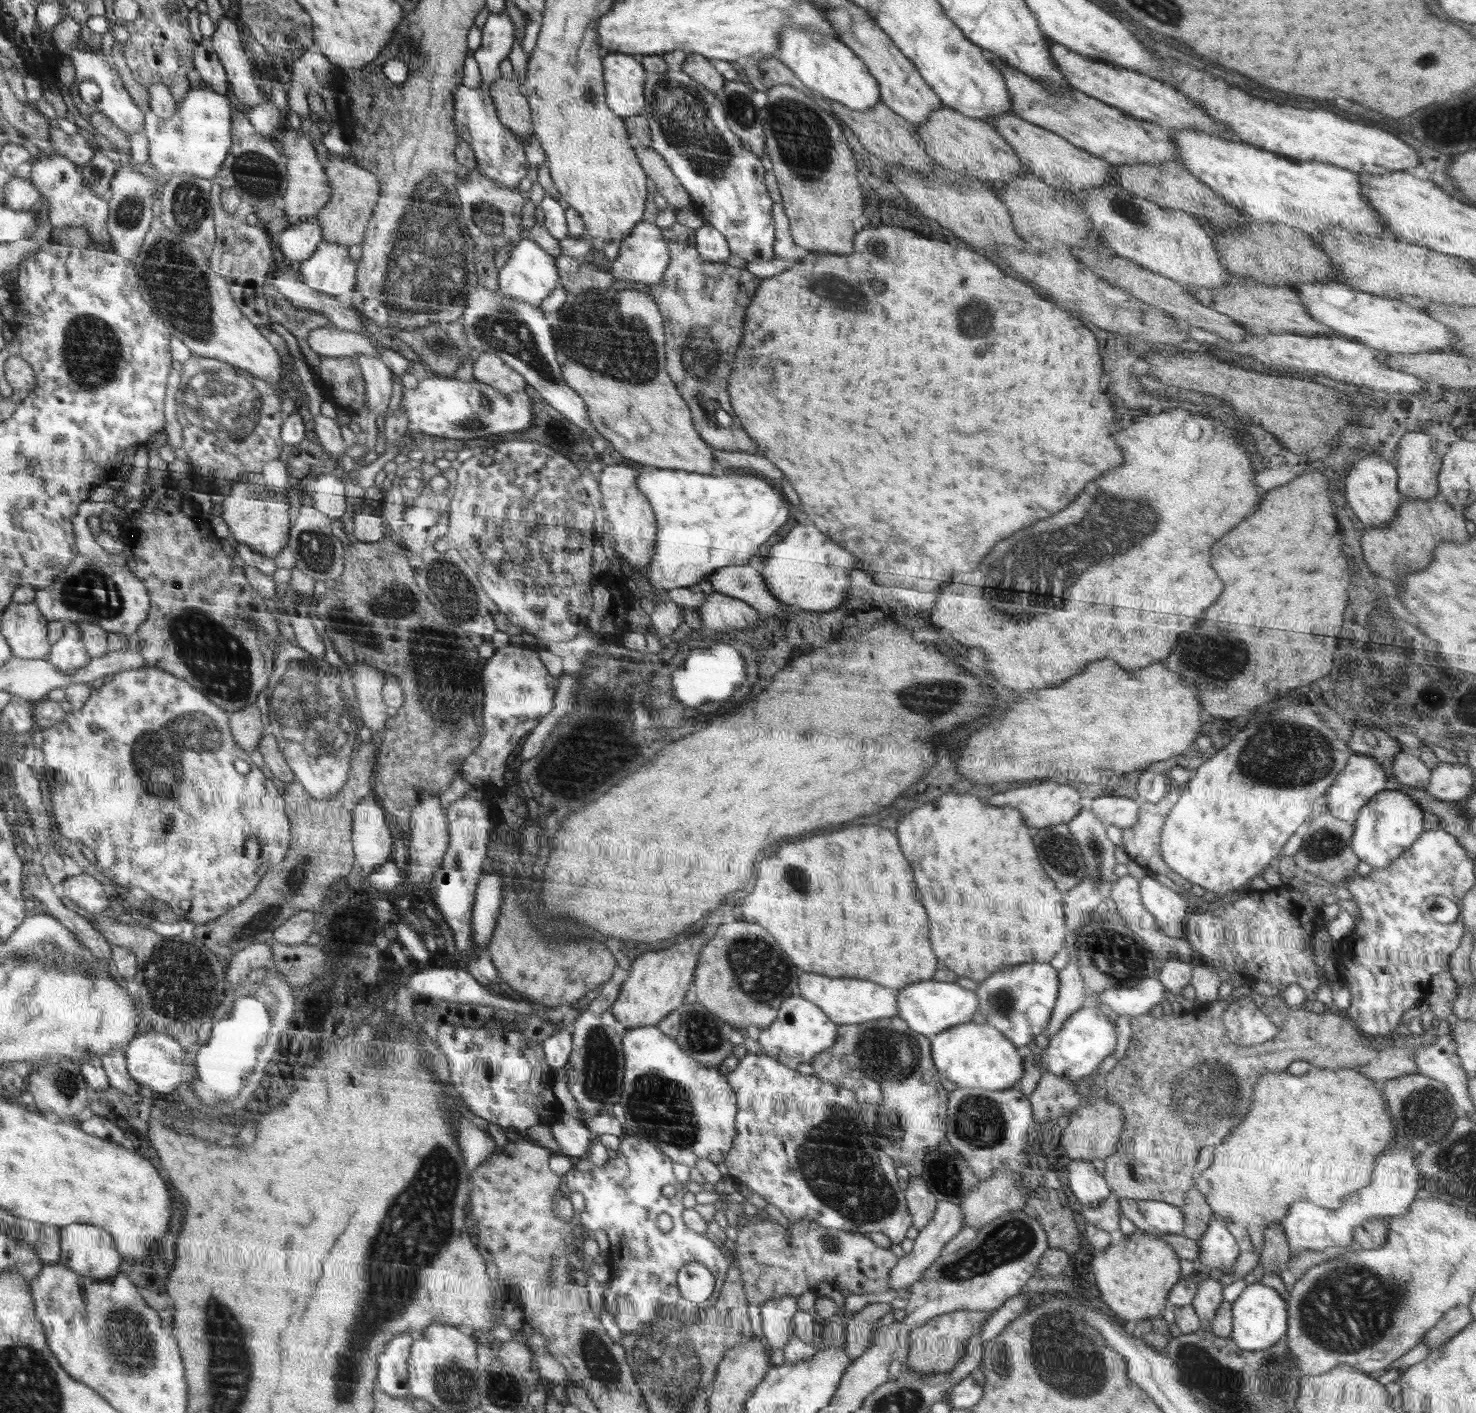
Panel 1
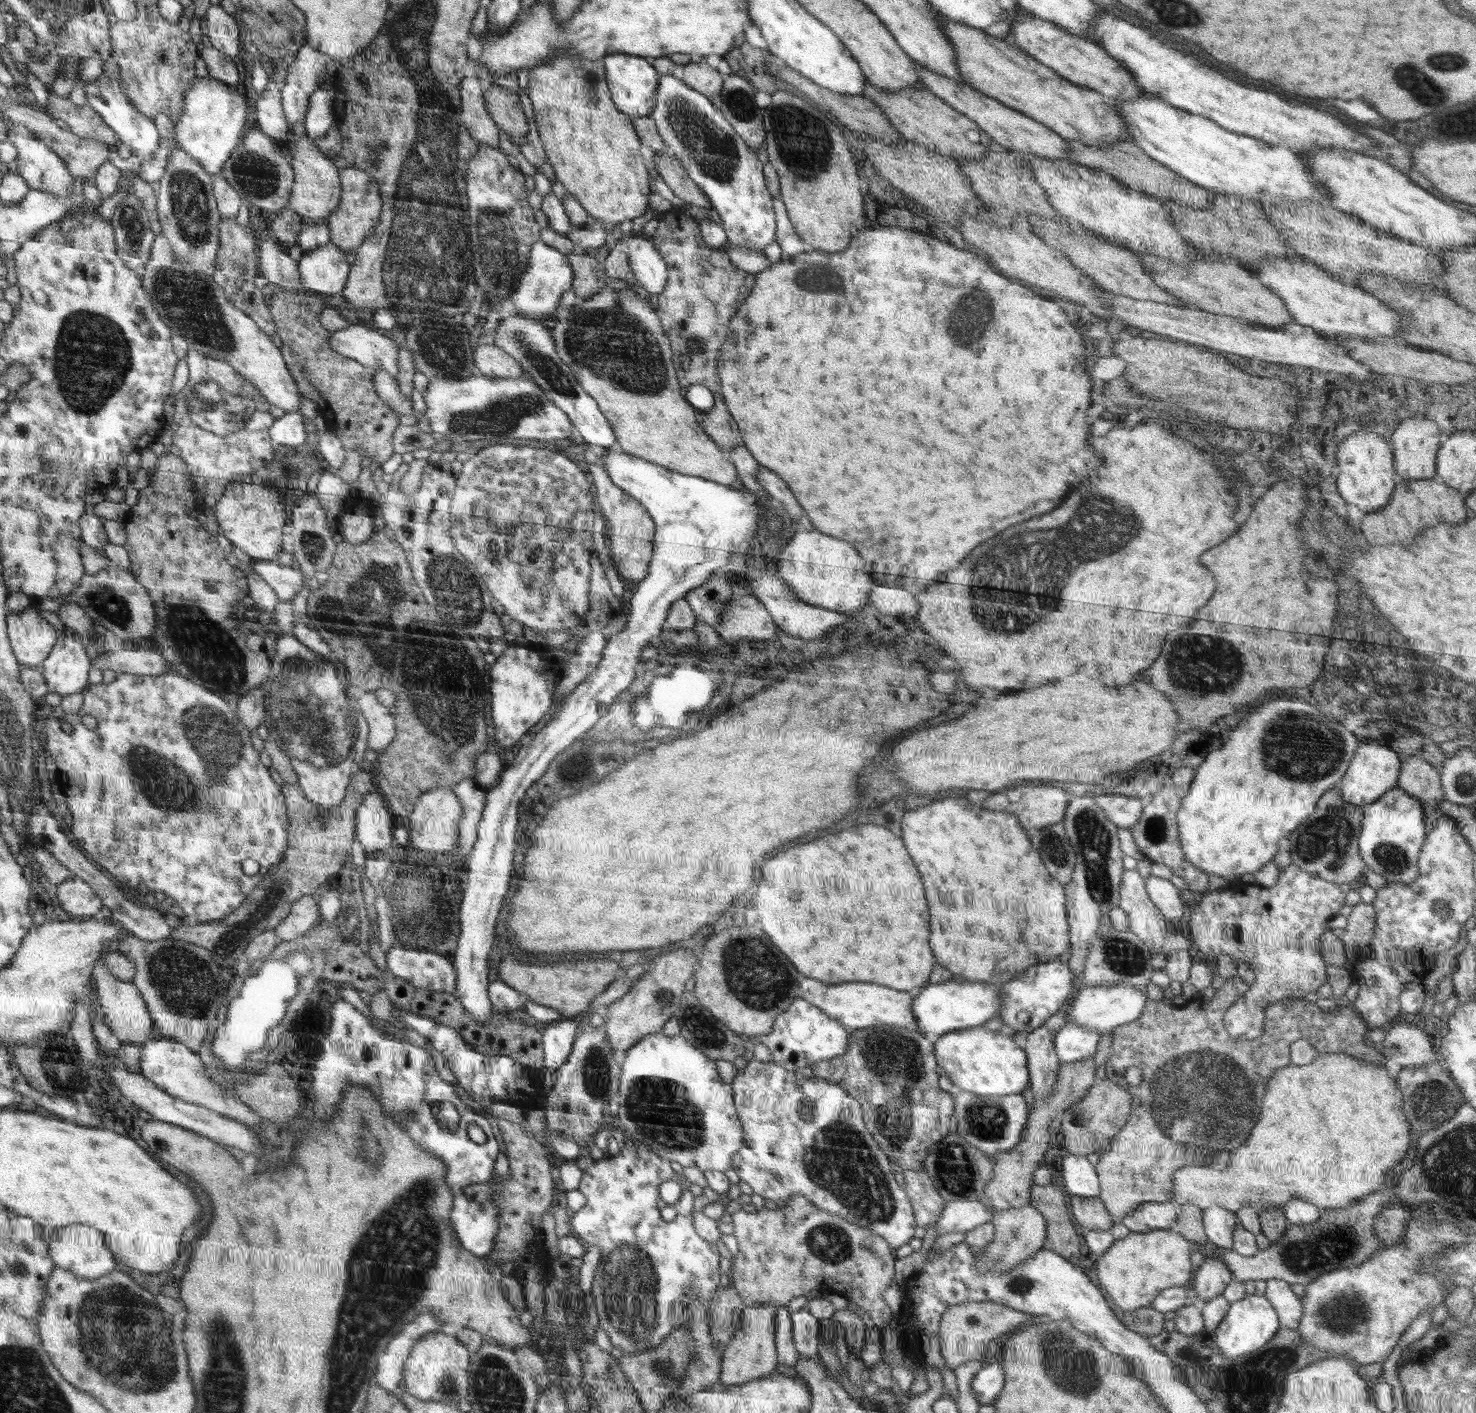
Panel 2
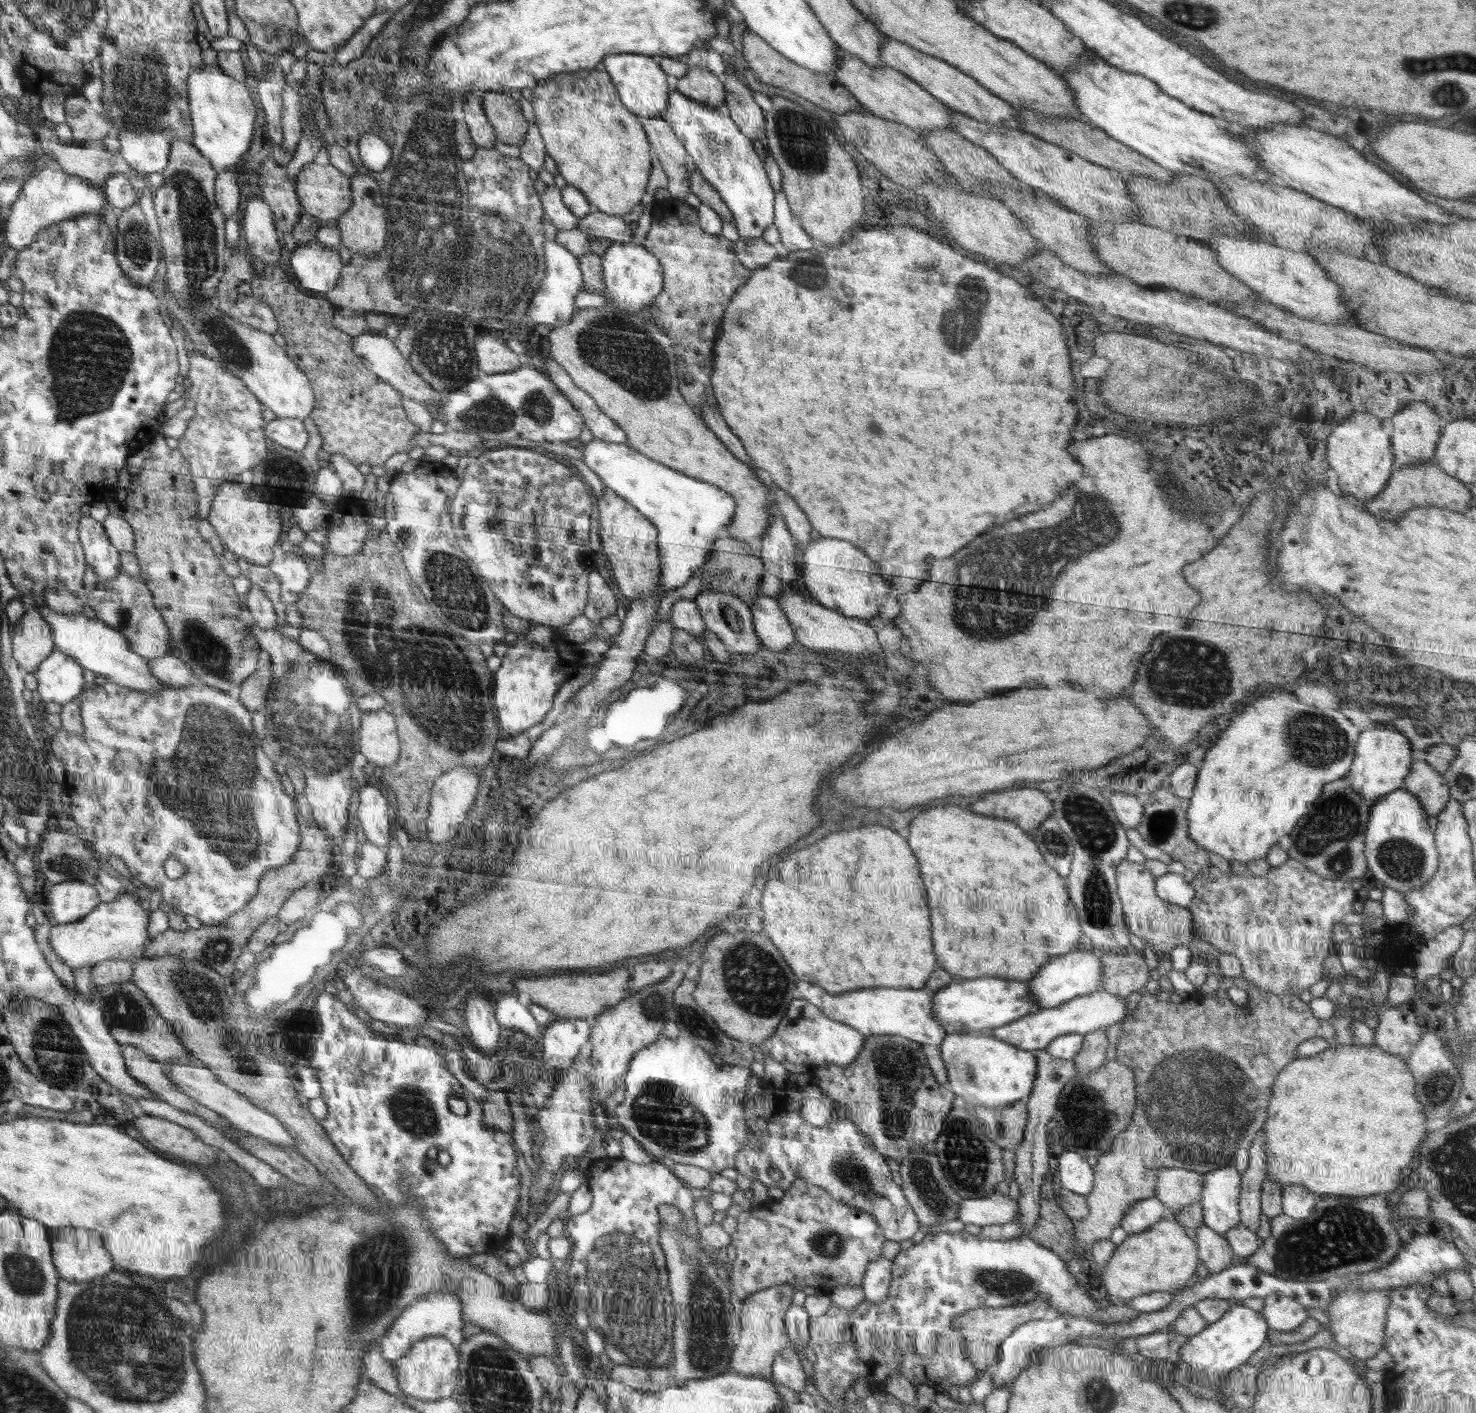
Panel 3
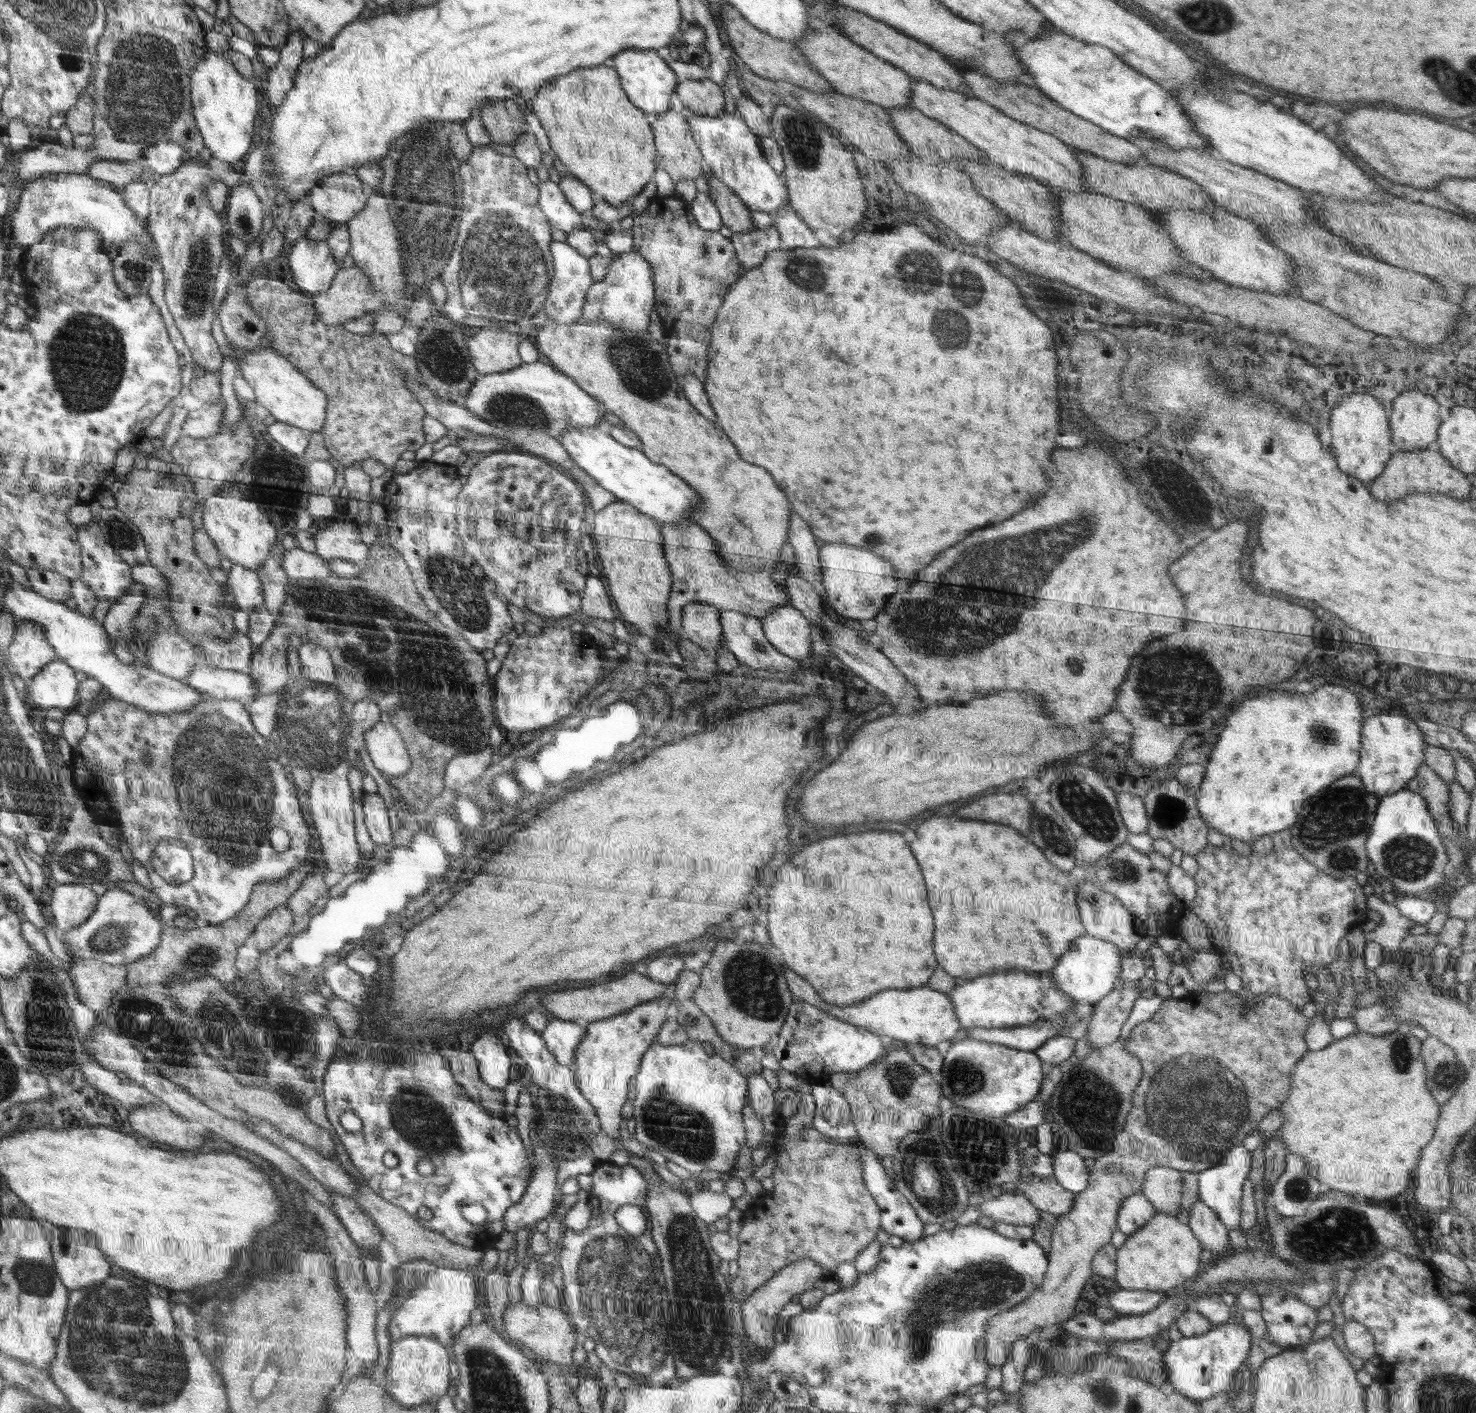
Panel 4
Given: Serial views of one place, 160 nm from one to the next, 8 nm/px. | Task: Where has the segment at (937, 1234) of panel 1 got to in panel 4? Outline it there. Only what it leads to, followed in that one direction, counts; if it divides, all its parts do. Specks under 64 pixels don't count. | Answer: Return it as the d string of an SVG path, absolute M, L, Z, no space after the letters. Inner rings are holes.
M1003 1192L998 1198L989 1196L977 1204L981 1216L993 1218L995 1222L1015 1225L1035 1225L1039 1221L1039 1210L1020 1192Z

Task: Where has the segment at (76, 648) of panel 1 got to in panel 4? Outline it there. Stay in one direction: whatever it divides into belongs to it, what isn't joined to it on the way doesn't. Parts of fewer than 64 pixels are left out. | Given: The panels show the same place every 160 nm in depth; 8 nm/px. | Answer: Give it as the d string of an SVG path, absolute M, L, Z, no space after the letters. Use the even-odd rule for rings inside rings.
M56 659L32 677L27 697L42 711L44 708L70 708L76 700L76 690L79 688L74 669Z

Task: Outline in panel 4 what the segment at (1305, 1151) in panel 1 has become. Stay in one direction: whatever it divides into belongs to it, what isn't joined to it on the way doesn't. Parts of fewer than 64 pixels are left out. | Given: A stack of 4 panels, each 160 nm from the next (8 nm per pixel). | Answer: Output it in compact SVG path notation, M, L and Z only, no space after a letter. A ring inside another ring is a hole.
M1402 1025L1398 1030L1390 1034L1383 1034L1378 1038L1367 1032L1358 1031L1343 1040L1336 1040L1323 1050L1309 1051L1294 1066L1288 1096L1279 1107L1282 1115L1284 1115L1284 1123L1279 1128L1278 1135L1287 1145L1289 1154L1297 1154L1304 1159L1308 1175L1312 1176L1312 1179L1318 1180L1324 1190L1366 1196L1366 1198L1390 1198L1390 1196L1396 1196L1396 1194L1407 1190L1408 1184L1411 1182L1412 1170L1416 1168L1416 1164L1420 1160L1420 1152L1430 1142L1441 1114L1441 1106L1434 1101L1426 1089L1426 1065L1424 1065L1424 1060L1420 1059L1422 1048L1423 1042L1417 1040L1406 1025ZM1169 1166L1147 1170L1142 1182L1144 1195L1160 1213L1175 1216L1181 1212L1182 1174Z

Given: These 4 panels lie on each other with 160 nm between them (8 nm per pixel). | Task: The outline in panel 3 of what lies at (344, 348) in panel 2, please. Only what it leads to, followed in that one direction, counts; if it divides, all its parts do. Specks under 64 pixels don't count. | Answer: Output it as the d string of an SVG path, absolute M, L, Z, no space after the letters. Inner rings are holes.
M378 332L360 333L354 337L355 354L362 360L368 370L375 372L381 379L391 383L402 396L426 404L431 400L436 408L441 407L442 393L434 390L409 364L409 360L401 355L396 345L384 334Z

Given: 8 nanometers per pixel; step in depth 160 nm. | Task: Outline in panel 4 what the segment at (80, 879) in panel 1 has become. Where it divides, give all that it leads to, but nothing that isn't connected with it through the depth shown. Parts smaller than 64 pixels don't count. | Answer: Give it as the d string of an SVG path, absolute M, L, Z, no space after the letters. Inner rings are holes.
M85 884L54 885L51 900L52 916L59 933L75 929L98 908L99 898Z

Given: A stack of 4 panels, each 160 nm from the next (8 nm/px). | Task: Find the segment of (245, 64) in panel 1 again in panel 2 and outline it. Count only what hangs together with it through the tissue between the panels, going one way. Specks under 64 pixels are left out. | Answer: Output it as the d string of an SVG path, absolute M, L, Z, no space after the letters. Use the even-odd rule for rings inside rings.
M212 4L206 13L206 28L211 46L228 55L239 66L238 54L240 54L240 38L238 38L238 26L230 18L230 14L222 5Z

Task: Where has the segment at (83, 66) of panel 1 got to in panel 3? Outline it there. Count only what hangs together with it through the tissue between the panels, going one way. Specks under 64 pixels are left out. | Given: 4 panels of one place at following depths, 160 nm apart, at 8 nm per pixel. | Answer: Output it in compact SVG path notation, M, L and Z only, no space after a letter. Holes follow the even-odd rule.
M120 130L117 137L120 140L122 158L140 172L161 173L168 164L170 156L170 138L160 132L132 132Z

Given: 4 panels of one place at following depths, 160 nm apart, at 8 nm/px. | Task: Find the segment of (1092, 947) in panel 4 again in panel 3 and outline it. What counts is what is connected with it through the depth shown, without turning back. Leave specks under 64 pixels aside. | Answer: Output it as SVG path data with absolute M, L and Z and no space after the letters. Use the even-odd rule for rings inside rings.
M1079 947L1068 954L1063 954L1048 962L1048 966L1042 966L1034 978L1027 981L1029 995L1033 998L1037 1008L1046 1010L1056 1008L1072 998L1084 996L1101 987L1102 967L1099 956L1101 949L1094 947L1093 951L1086 953L1083 947Z

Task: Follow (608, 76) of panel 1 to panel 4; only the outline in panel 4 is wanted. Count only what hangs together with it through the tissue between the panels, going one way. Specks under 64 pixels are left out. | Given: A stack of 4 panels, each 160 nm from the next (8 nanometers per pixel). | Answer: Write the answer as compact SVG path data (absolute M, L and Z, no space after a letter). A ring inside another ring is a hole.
M626 50L612 57L612 68L620 76L620 83L628 99L644 113L654 117L671 109L670 97L679 86L678 75L656 50Z

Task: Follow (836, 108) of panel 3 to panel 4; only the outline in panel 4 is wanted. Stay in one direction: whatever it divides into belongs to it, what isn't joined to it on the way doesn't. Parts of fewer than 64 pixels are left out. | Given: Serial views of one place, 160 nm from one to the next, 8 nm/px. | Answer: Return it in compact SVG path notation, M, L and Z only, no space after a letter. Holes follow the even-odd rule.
M730 3L722 4L722 22L731 40L732 48L754 74L770 81L782 81L802 87L820 95L836 92L817 66L812 64L798 47L791 42L772 38L772 35L766 34L763 30L758 30Z

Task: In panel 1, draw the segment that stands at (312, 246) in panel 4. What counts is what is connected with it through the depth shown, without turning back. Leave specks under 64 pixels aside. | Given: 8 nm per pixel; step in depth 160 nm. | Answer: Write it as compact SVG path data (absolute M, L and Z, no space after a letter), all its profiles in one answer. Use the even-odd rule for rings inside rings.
M323 240L316 247L312 256L301 262L299 272L302 275L304 284L314 290L337 298L344 298L344 292L354 291L354 276L357 276L356 260L351 257L349 246Z

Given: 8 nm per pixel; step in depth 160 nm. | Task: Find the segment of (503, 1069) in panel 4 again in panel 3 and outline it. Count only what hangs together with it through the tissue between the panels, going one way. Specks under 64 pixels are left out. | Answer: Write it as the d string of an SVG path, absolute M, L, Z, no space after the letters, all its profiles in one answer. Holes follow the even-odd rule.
M482 994L466 998L465 1021L471 1032L471 1043L482 1056L500 1054L506 1036L494 1014L495 1008Z

